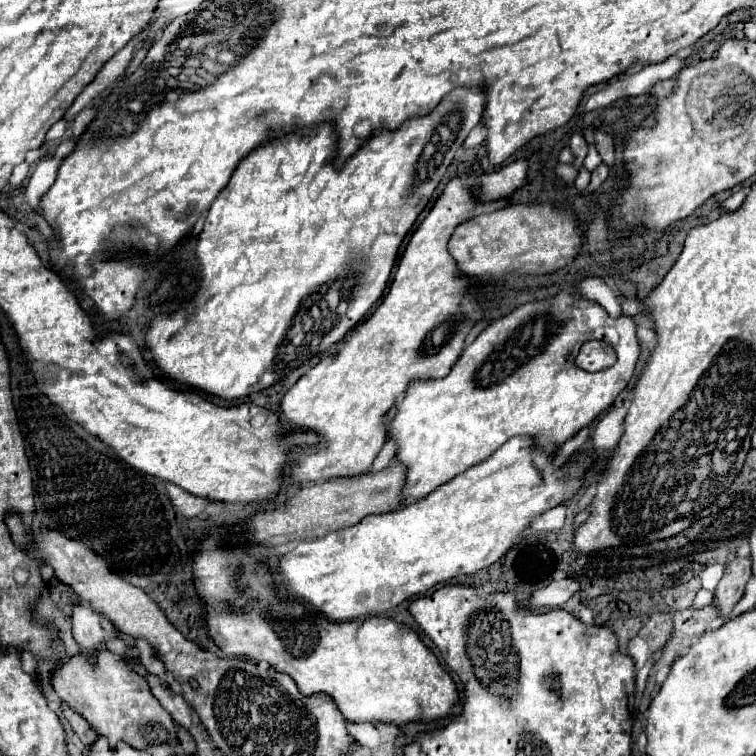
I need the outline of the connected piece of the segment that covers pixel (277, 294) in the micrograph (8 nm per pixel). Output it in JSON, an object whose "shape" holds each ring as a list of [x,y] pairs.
{"shape":[[[456,88],[440,102],[440,106],[434,112],[408,120],[396,132],[380,130],[378,134],[374,134],[340,170],[332,168],[332,160],[336,156],[336,152],[334,152],[336,138],[328,124],[290,132],[290,136],[282,134],[274,142],[260,146],[258,150],[248,154],[248,158],[238,164],[230,182],[226,184],[226,188],[218,194],[218,198],[210,206],[208,216],[204,220],[204,228],[198,236],[198,244],[196,244],[196,262],[200,268],[198,292],[190,300],[186,300],[180,308],[176,308],[174,312],[158,314],[148,324],[146,340],[144,340],[146,350],[152,354],[154,366],[162,372],[162,376],[172,382],[204,390],[206,394],[218,396],[222,400],[236,400],[236,398],[242,398],[242,396],[248,396],[248,394],[274,386],[286,374],[290,374],[292,370],[296,370],[304,362],[308,362],[312,356],[328,350],[322,344],[322,338],[344,338],[382,296],[404,236],[416,222],[422,208],[428,204],[428,200],[434,194],[442,176],[446,174],[446,170],[454,158],[454,152],[462,146],[468,132],[480,122],[482,110],[484,110],[484,94],[478,88]]]}

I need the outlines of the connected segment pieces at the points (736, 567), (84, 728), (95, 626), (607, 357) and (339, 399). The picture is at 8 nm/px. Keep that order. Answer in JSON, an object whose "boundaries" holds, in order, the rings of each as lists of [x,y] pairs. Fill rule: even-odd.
{"boundaries":[[[[732,558],[726,564],[724,576],[718,582],[714,590],[714,606],[718,608],[718,614],[728,620],[732,608],[738,604],[738,600],[744,594],[744,586],[750,580],[750,558]]],[[[64,706],[64,716],[66,716],[66,720],[70,722],[70,726],[72,726],[72,730],[82,738],[84,734],[88,734],[90,732],[90,726],[80,718],[80,714],[76,714],[72,708],[68,708],[68,706]]],[[[76,604],[72,614],[72,634],[74,640],[80,644],[82,654],[90,660],[90,664],[96,664],[98,652],[104,650],[108,640],[114,640],[118,636],[114,624],[94,612],[88,604]]],[[[600,340],[584,342],[578,356],[574,358],[574,364],[586,372],[598,372],[610,368],[614,362],[616,362],[614,348],[610,348],[610,344],[604,344]]],[[[476,164],[468,176],[452,178],[436,200],[428,216],[410,236],[410,242],[398,262],[398,270],[388,288],[388,294],[380,302],[380,306],[372,312],[370,318],[360,322],[340,344],[336,344],[334,352],[324,356],[310,372],[306,372],[282,398],[280,402],[280,418],[304,432],[314,432],[318,438],[324,438],[322,448],[308,452],[302,450],[296,454],[296,460],[290,464],[290,474],[286,476],[288,484],[304,484],[304,482],[322,482],[330,478],[352,478],[368,472],[382,444],[386,442],[386,426],[384,416],[394,406],[396,398],[406,392],[408,384],[414,380],[434,380],[444,378],[454,366],[464,340],[472,326],[482,318],[484,310],[478,302],[466,294],[468,282],[462,280],[462,274],[456,268],[456,262],[446,250],[446,242],[452,230],[470,218],[470,212],[478,206],[472,198],[470,190],[474,186],[474,174],[480,174],[480,166]],[[432,346],[432,354],[426,354],[424,348]]]]}

